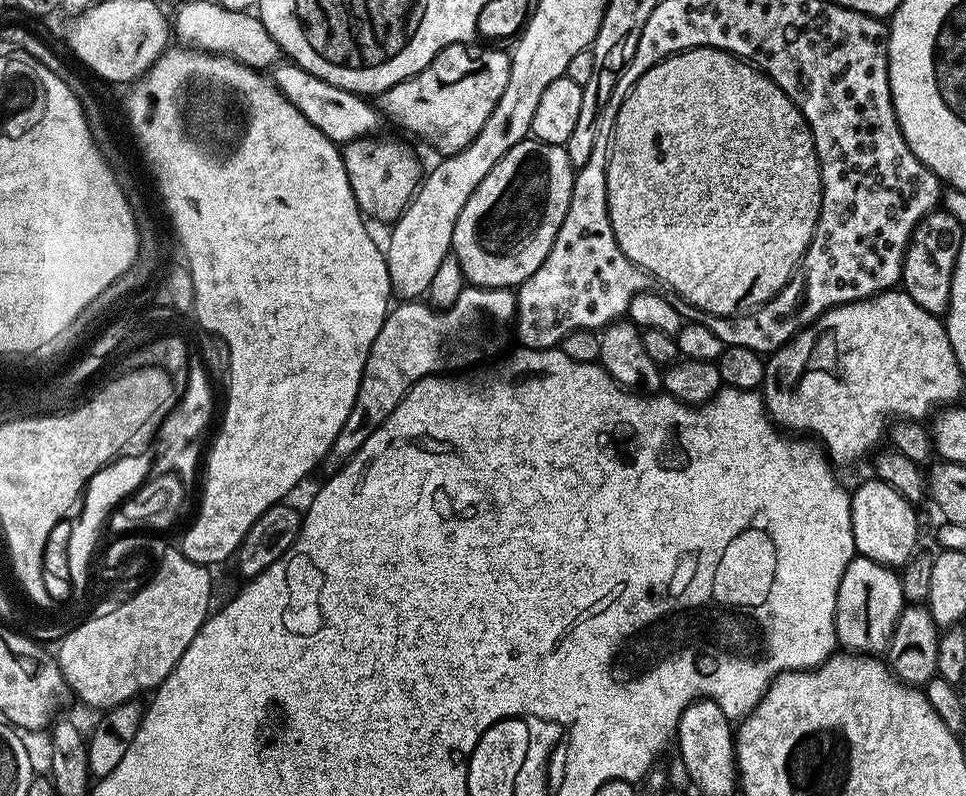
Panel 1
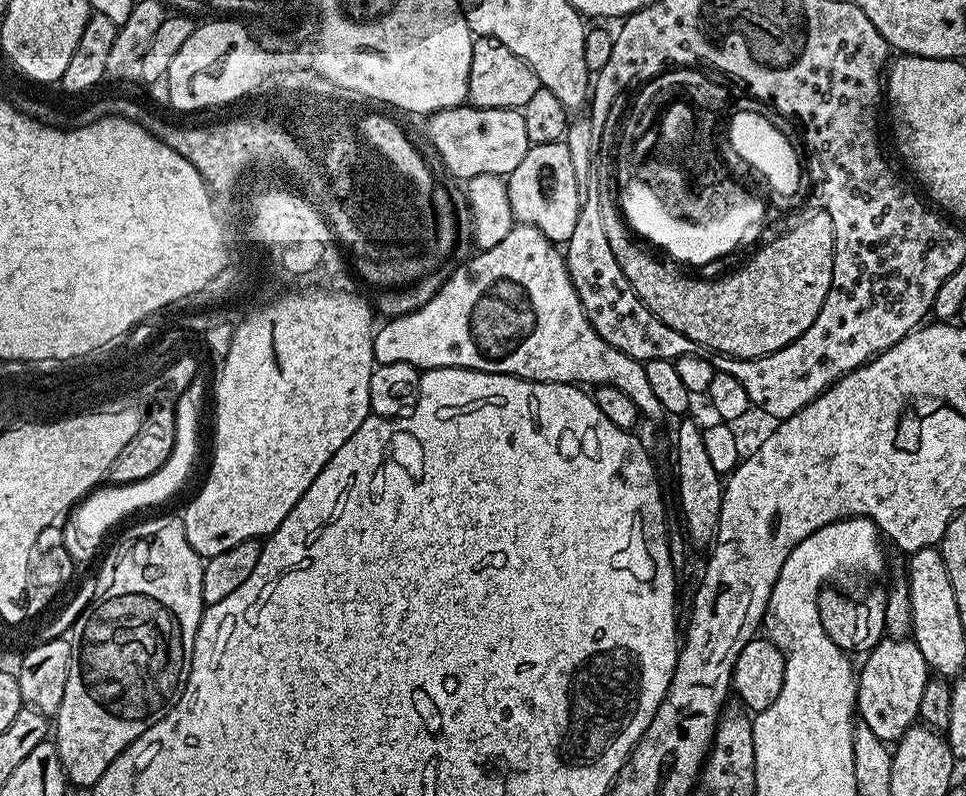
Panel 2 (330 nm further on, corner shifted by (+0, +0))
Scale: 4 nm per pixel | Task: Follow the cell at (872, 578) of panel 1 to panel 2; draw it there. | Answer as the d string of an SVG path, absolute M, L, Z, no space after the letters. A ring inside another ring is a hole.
M883 638L864 657L864 665L859 665L856 682L856 710L859 719L878 739L895 742L907 728L917 723L922 692L930 677L926 658L918 650L915 640L889 640Z

